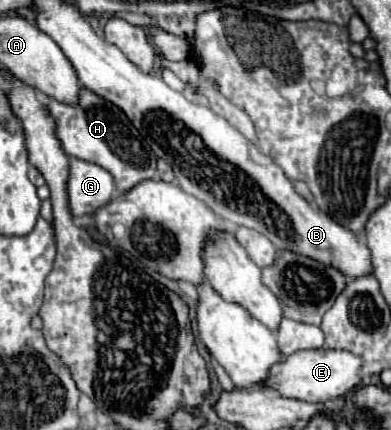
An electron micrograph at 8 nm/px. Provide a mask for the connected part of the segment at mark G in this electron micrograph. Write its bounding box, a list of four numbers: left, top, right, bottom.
[68,158,116,218]

